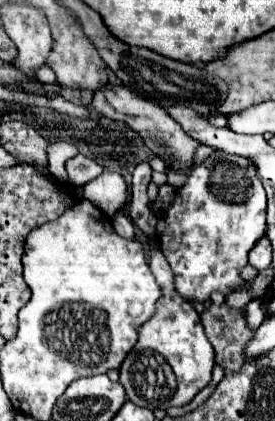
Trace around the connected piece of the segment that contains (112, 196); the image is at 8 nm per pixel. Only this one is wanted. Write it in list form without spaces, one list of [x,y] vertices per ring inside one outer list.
[[[103,172],[95,180],[83,186],[83,198],[95,204],[107,216],[113,216],[123,208],[127,200],[127,184],[117,172]]]

